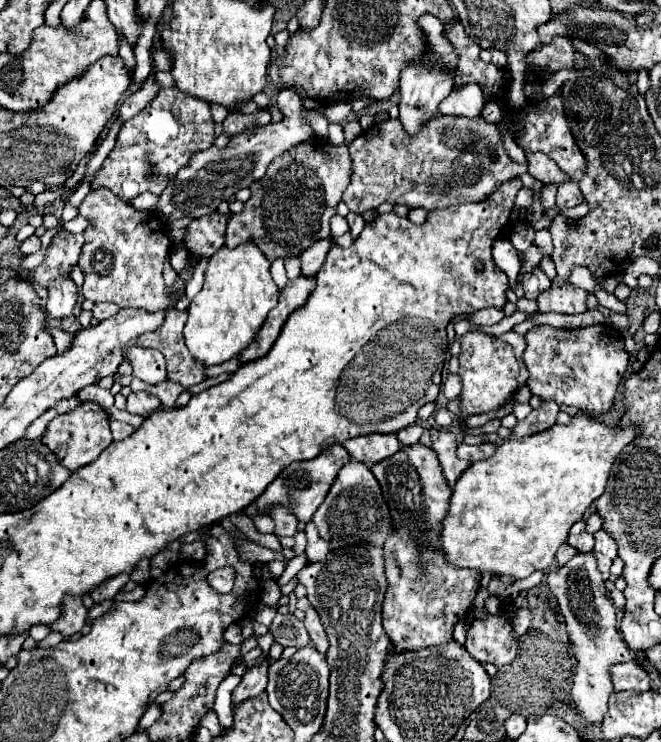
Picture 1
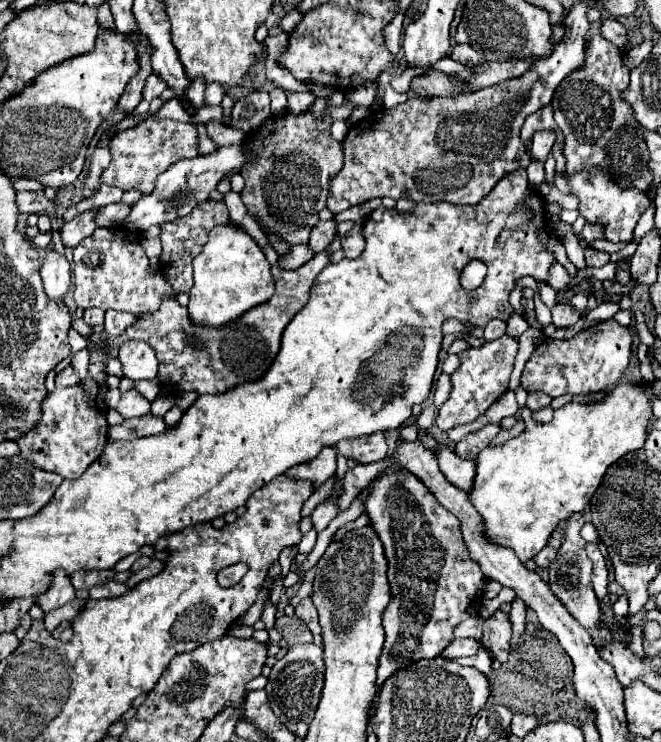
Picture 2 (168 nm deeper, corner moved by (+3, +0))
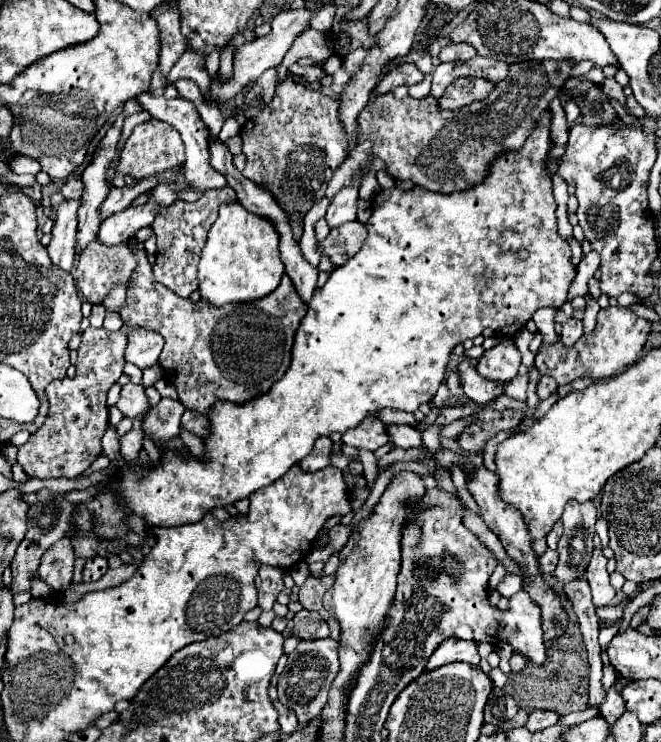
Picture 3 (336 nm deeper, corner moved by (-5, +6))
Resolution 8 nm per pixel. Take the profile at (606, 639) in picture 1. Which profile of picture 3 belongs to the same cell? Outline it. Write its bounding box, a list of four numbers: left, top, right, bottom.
[554,500,596,586]

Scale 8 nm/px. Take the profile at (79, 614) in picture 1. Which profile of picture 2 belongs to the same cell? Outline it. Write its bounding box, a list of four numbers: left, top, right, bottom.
[38,570,76,612]

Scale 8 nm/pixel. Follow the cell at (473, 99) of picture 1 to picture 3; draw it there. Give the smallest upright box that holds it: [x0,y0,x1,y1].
[380,64,422,94]

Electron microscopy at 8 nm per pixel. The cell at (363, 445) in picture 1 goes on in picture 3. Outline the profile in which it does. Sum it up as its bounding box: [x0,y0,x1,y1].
[342,418,390,450]

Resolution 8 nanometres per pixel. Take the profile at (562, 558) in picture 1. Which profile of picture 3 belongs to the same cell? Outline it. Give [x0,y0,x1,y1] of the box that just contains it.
[540,550,558,572]

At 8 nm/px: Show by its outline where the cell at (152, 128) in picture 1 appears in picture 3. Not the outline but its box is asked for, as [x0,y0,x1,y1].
[116,120,184,180]

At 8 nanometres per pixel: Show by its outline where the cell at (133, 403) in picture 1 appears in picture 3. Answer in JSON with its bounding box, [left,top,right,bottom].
[116,382,150,418]

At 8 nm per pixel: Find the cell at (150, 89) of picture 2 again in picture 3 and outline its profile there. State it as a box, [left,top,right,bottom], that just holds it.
[166,48,212,98]

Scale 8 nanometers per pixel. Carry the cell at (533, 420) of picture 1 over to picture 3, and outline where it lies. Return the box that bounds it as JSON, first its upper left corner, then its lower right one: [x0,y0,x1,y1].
[536,376,558,400]

